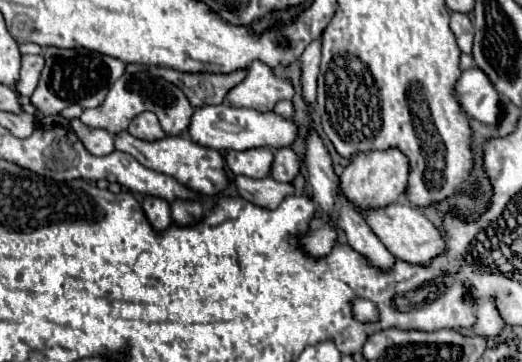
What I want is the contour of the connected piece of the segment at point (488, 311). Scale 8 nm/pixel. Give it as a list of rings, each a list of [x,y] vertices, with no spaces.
[[[488,297],[486,301],[480,303],[480,307],[476,307],[476,323],[470,329],[456,329],[460,335],[464,337],[496,337],[502,329],[506,327],[506,321],[502,319],[496,299]]]

